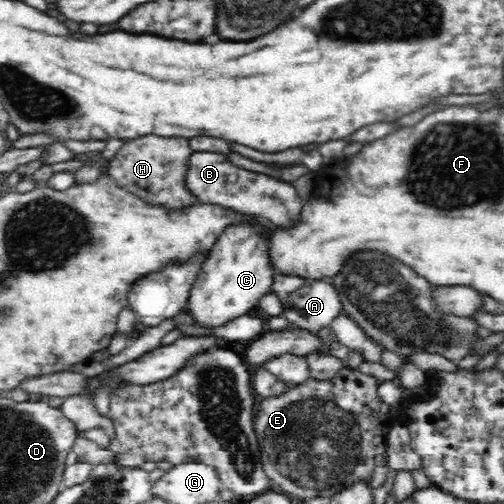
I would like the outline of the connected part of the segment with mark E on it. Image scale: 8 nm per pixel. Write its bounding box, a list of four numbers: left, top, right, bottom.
[252,367,392,500]

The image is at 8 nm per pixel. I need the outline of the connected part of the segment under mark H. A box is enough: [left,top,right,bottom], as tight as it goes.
[105,136,197,208]

